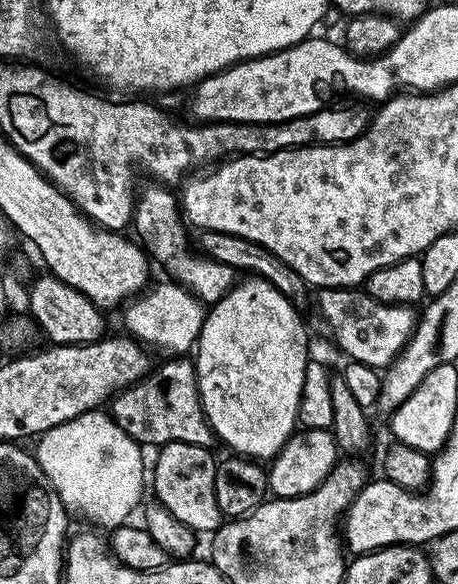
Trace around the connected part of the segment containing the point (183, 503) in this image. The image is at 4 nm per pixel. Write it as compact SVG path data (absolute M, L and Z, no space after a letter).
M169 442L157 451L158 459L154 462L153 497L180 524L188 524L196 532L213 532L222 525L224 516L216 504L216 458L204 446L187 442Z

